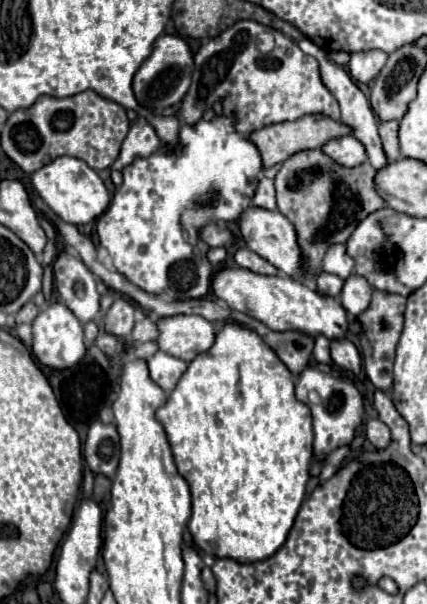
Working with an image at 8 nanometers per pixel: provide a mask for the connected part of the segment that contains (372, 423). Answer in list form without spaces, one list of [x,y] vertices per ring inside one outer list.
[[[369,419],[365,433],[367,433],[367,441],[371,441],[377,449],[385,449],[391,443],[389,427],[379,419]]]

